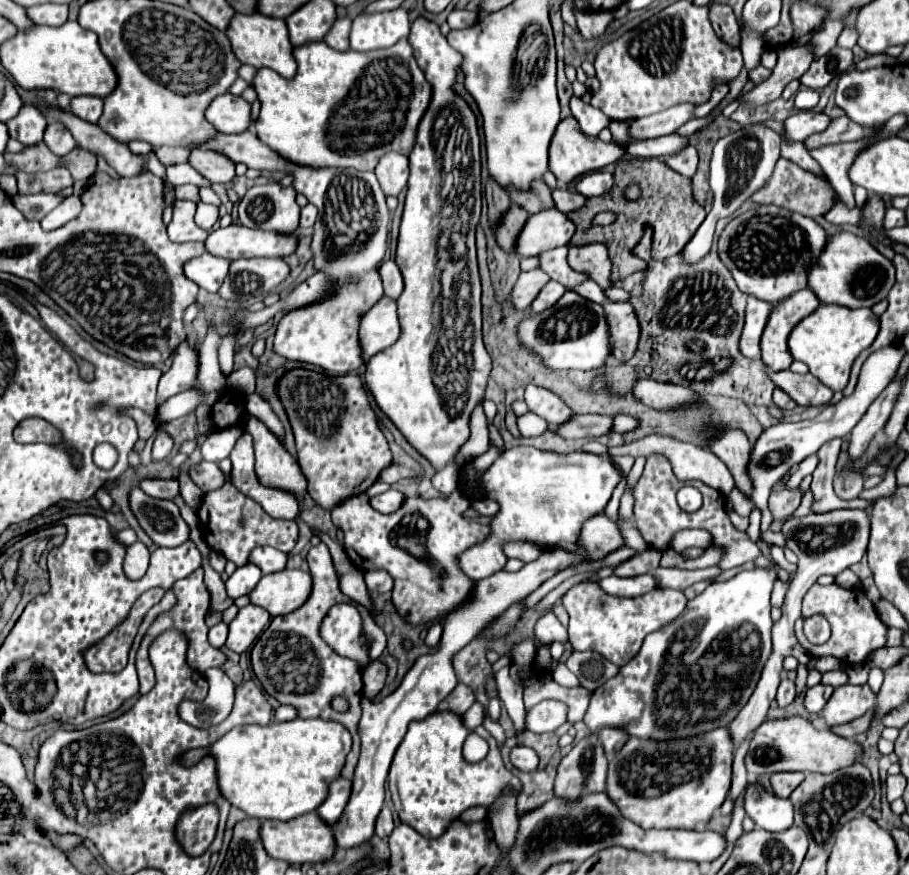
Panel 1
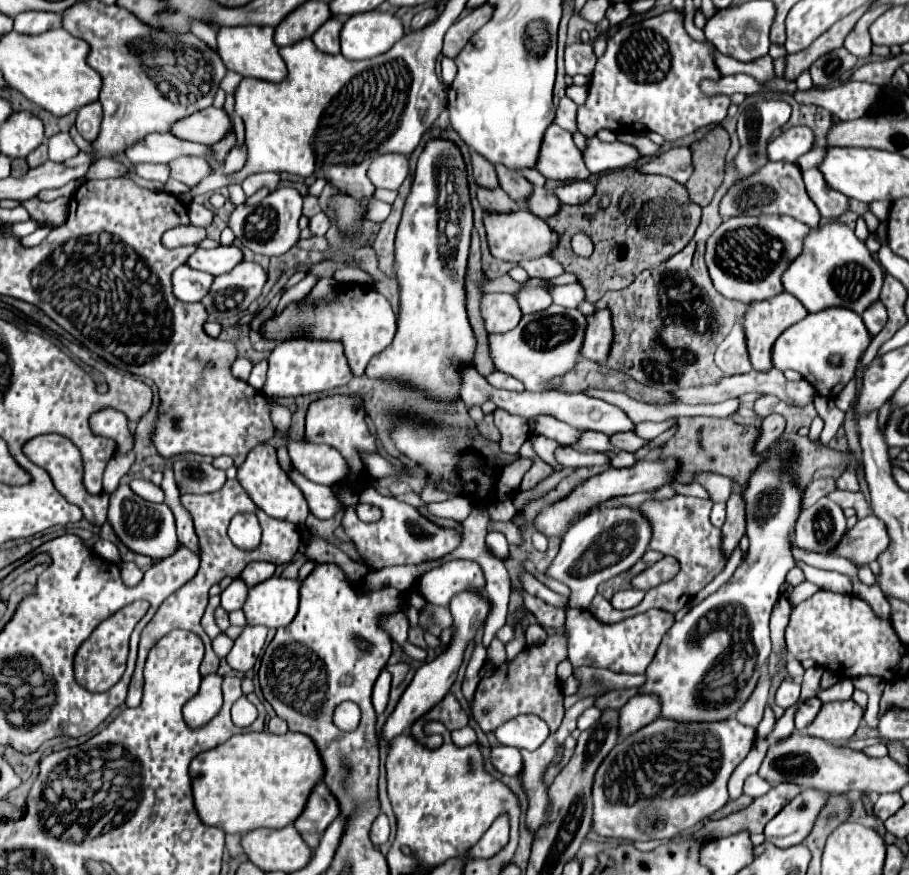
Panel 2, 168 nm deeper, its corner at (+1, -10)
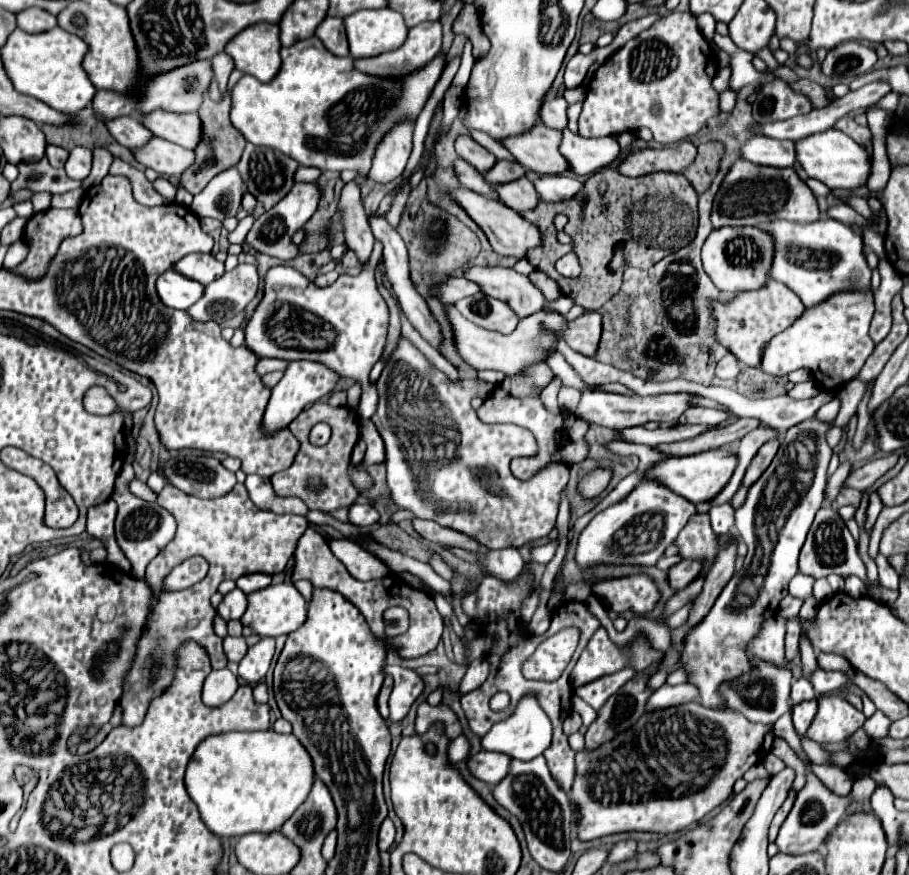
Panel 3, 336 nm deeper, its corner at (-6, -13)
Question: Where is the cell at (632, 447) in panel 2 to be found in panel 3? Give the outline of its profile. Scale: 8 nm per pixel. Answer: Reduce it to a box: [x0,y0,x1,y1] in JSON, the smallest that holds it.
[659,418,761,456]

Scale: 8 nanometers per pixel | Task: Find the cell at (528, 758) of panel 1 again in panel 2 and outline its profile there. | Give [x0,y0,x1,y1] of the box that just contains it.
[492,747,522,775]

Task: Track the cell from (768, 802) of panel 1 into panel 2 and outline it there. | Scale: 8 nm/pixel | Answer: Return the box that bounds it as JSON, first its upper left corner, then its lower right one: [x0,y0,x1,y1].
[764,789,826,847]

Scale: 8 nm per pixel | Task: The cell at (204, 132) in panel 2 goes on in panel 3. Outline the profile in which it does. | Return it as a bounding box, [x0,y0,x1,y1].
[141,110,201,150]

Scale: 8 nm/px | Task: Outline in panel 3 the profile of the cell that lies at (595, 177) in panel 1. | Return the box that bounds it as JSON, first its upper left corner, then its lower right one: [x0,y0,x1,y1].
[533,176,583,202]

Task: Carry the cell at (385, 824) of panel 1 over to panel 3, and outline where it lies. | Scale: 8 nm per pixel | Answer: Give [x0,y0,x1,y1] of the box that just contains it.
[379,818,395,852]

